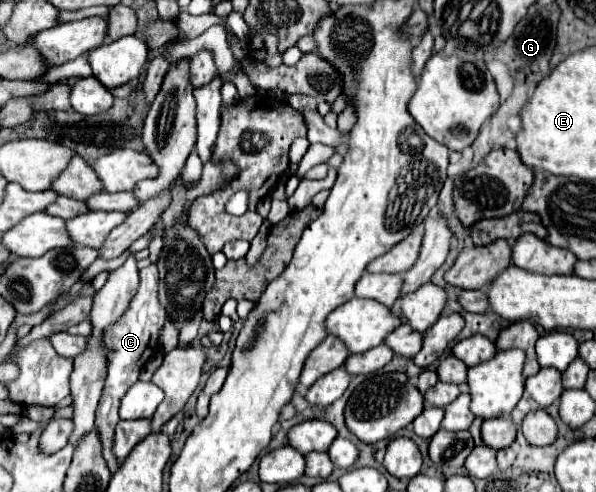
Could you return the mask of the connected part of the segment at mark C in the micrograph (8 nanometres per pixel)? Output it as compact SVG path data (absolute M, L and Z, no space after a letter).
M151 264L139 271L140 283L137 295L133 297L129 309L125 311L125 315L111 327L107 327L105 331L105 343L107 343L107 357L109 357L109 377L105 381L103 387L103 395L97 407L97 419L95 419L95 427L101 433L101 441L103 441L103 457L107 461L107 467L111 469L111 473L115 473L121 463L119 459L113 455L113 435L115 435L115 425L119 421L119 403L123 399L123 395L127 393L127 389L139 379L139 373L143 369L143 365L147 363L147 359L153 355L151 351L151 343L155 343L157 347L157 339L159 339L159 331L163 329L165 323L165 307L159 301L159 275L157 275L157 266Z

